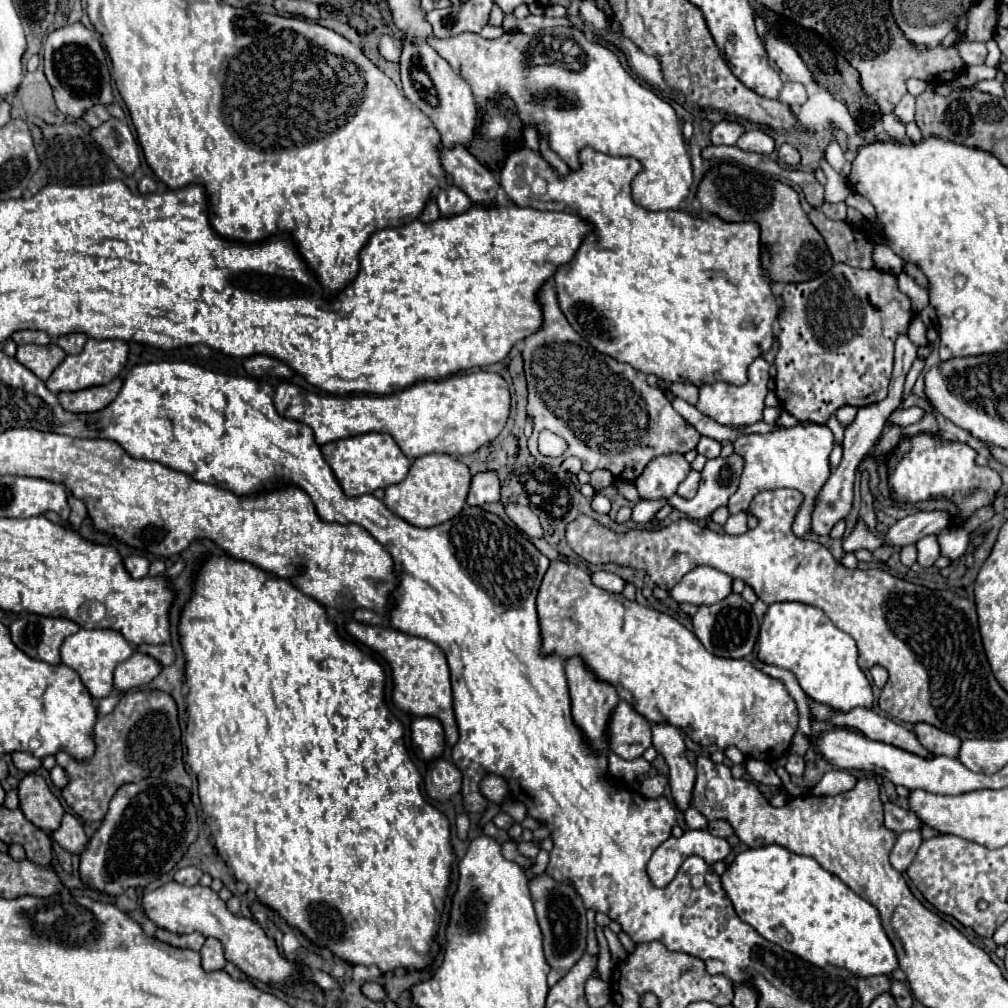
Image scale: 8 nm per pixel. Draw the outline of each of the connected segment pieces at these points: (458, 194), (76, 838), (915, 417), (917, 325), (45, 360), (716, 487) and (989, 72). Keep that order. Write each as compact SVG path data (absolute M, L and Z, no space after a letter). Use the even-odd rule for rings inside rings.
M447 185L437 193L437 205L439 205L441 217L453 217L467 211L471 207L471 201L459 187Z
M65 813L61 819L59 829L55 829L51 833L51 837L69 853L79 853L83 851L83 847L87 845L87 837L83 833L83 827L79 823L79 819L71 813Z
M911 407L911 409L895 409L895 411L889 415L887 423L899 425L899 427L907 427L907 425L911 425L911 423L917 423L921 417L923 417L923 411L921 411L919 407Z
M915 315L915 317L911 319L911 325L909 325L909 331L907 331L909 339L911 339L911 341L913 341L915 345L925 345L925 343L927 343L927 337L925 337L925 331L927 331L925 323L921 321L921 317L919 317L919 315Z
M19 345L15 359L31 369L39 379L47 381L49 375L55 371L55 367L65 359L65 351L55 345Z
M733 453L729 457L709 459L701 471L701 483L693 499L683 499L673 495L667 499L667 505L683 511L691 519L707 519L711 513L725 505L729 497L737 491L739 477L743 473L743 457Z
M979 65L979 67L967 67L965 73L957 79L957 83L959 83L961 87L969 87L969 85L973 85L975 81L981 81L981 79L993 79L995 75L997 75L997 71L991 69L991 67L985 67L985 65Z

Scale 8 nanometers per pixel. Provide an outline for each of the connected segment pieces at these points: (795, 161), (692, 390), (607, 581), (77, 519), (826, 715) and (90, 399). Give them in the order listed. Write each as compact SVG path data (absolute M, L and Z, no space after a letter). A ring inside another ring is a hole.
M787 143L779 147L777 155L779 155L779 163L785 163L785 165L799 165L799 161L801 161L799 151L793 145L787 145Z
M673 383L671 385L671 391L673 391L673 395L685 399L689 405L695 405L697 403L699 389L695 385L689 385L689 383Z
M597 571L593 573L593 583L605 591L611 591L611 593L621 593L623 587L625 587L625 581L621 577L615 577L607 571Z
M71 493L67 495L67 499L69 499L69 507L71 507L71 517L69 517L69 523L71 523L71 527L73 527L73 529L79 529L81 521L83 521L83 519L85 519L85 515L87 515L85 503L83 503L81 499L77 499L77 497L73 497Z
M809 699L809 707L817 719L827 719L835 727L851 727L851 729L861 731L865 737L869 737L873 741L895 745L895 747L909 751L913 755L919 755L919 757L931 757L931 753L919 743L919 739L913 731L905 729L901 723L895 723L887 717L877 715L875 711L855 709L855 711L849 711L847 715L843 715L843 713L831 711L829 707L823 707L821 703L815 703L811 699Z
M113 379L101 387L89 387L75 393L59 393L59 403L69 413L95 413L105 409L119 393L121 379Z

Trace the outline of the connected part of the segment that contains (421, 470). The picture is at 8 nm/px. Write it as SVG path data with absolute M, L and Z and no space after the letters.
M423 455L417 457L401 483L385 489L385 505L397 517L405 519L415 527L435 527L453 519L465 505L469 493L471 473L469 469L451 455Z

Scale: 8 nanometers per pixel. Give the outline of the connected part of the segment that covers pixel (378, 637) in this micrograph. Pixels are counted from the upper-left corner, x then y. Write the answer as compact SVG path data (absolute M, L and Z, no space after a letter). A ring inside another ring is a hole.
M347 621L345 629L349 635L353 635L357 641L377 651L389 663L391 675L393 675L391 699L395 707L411 715L431 715L439 719L445 727L445 741L449 747L453 747L459 737L459 731L457 731L457 723L453 715L449 667L447 667L447 659L443 651L429 639L413 637L391 627L373 627L373 625L365 625L359 621Z

